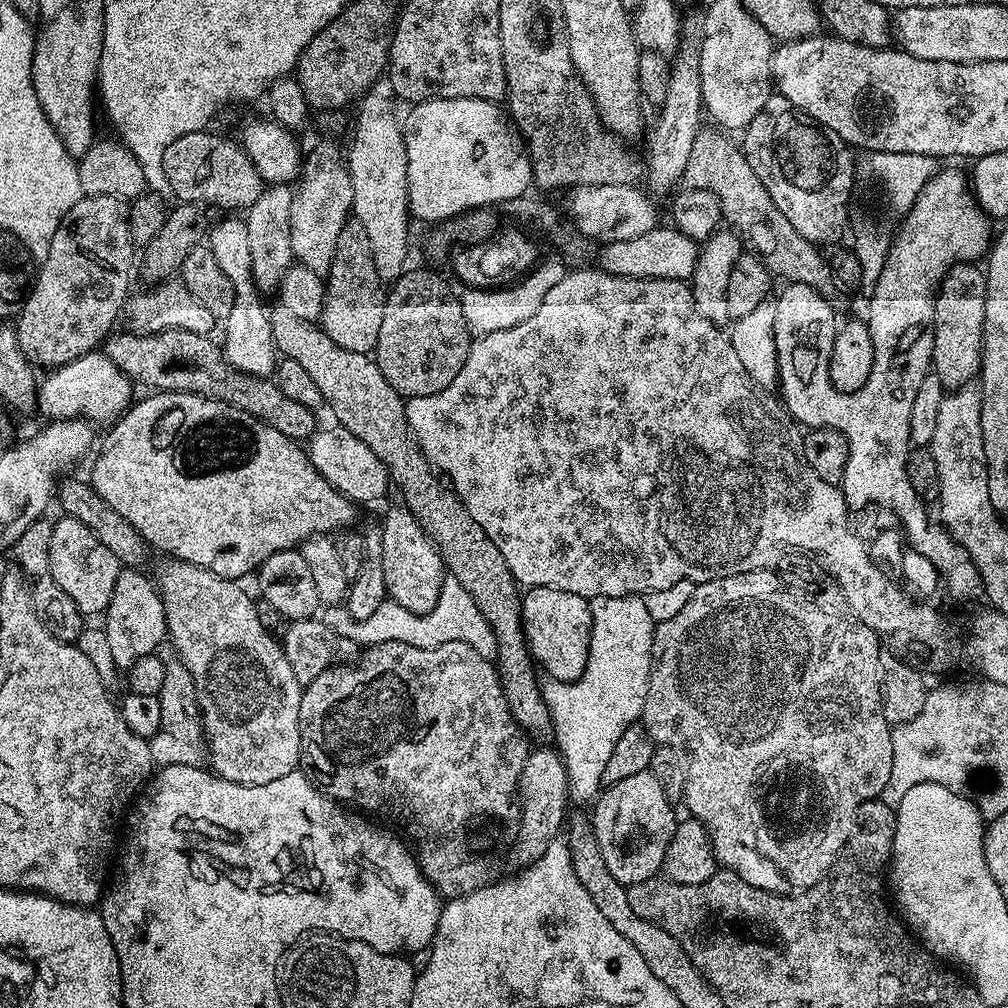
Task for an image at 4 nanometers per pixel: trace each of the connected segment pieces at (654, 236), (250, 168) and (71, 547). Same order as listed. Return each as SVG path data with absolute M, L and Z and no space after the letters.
M657 226L638 238L622 242L607 241L599 249L598 267L612 276L633 276L643 280L683 280L691 281L694 268L698 266L701 245L679 232L674 226Z
M205 130L182 134L178 142L170 142L170 146L166 146L164 157L160 159L160 166L162 175L170 181L170 187L174 190L177 201L197 206L213 204L216 208L240 208L240 210L247 210L254 202L258 202L258 198L264 193L265 181L261 180L254 162L244 153L243 147L235 139L232 140L227 140L224 136L215 136L212 130Z
M67 514L61 517L60 521L57 519L53 523L50 534L48 553L52 577L58 586L62 586L62 590L66 590L66 594L70 594L70 598L74 598L74 604L85 617L99 617L108 610L108 603L114 594L114 582L118 582L122 565L106 546L100 544L100 539L87 524Z

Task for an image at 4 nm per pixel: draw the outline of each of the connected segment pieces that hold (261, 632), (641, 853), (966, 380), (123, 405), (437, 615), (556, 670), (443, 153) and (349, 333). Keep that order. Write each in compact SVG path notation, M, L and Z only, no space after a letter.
M168 558L160 568L160 580L158 579L158 591L160 600L164 604L166 614L166 626L168 627L167 639L172 640L175 655L190 670L194 678L194 690L196 691L196 706L199 719L204 724L203 735L206 737L206 756L212 759L211 771L223 780L248 784L250 786L262 786L266 782L278 782L278 778L286 778L286 774L297 771L301 767L300 759L300 703L302 702L302 685L300 679L294 674L290 662L286 658L281 641L271 631L262 626L259 621L258 610L255 609L256 600L248 597L248 592L243 588L243 583L227 580L202 566L196 566L185 560Z
M649 770L642 774L634 774L630 778L622 778L622 782L607 785L601 791L592 810L592 817L590 817L592 833L600 842L600 849L610 874L614 874L614 878L618 878L620 884L625 886L637 884L661 875L666 850L676 833L678 812L666 802L666 790L662 782L658 782L655 771Z
M972 262L956 264L949 270L934 296L936 309L932 319L934 346L932 368L945 389L955 390L973 383L979 377L984 357L984 319L986 318L986 282L983 267Z
M103 351L87 352L61 368L49 371L38 384L38 408L52 420L83 418L93 425L111 425L133 403L133 381Z
M451 574L445 575L442 590L438 594L438 602L434 602L434 610L426 614L414 614L406 610L406 606L398 606L398 602L386 599L370 618L354 619L344 606L328 606L323 609L322 619L334 634L342 638L350 638L357 646L371 646L382 642L406 642L410 646L433 648L446 642L466 642L466 646L474 646L478 654L492 658L496 655L496 635L474 602L470 594L466 594L466 586L458 582Z
M529 588L522 596L522 611L524 613L524 633L525 639L528 641L528 650L532 654L533 661L541 669L548 671L547 675L553 680L577 680L586 670L588 662L588 651L592 642L592 606L585 597L578 594L570 594L566 590L558 590L557 588Z
M450 98L449 100L424 100L421 104L411 105L407 110L408 117L403 117L402 131L404 133L404 145L406 146L406 158L408 159L408 210L413 217L420 222L447 222L468 212L471 208L487 208L507 205L514 198L525 195L533 187L532 162L528 159L526 145L520 139L515 127L510 123L509 117L503 111L499 112L497 105L490 100L475 100L474 98Z
M354 218L349 219L338 234L332 269L326 274L322 331L346 350L371 353L378 342L378 330L382 330L382 321L380 300L376 300L376 283L373 283L368 240L365 237L366 230L362 222Z

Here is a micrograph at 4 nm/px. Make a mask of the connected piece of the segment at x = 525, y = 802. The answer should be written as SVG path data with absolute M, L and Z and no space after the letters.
M533 747L528 753L518 789L520 831L510 849L510 856L520 866L532 864L539 856L546 854L549 844L561 835L560 827L564 824L564 807L567 804L570 804L570 789L563 756L555 747Z

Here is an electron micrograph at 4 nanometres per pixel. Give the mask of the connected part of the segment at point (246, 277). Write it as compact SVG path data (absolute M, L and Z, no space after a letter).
M247 219L220 220L213 223L206 233L206 247L214 254L214 262L234 286L234 310L223 317L224 357L239 372L267 377L278 363L278 353L272 342L272 323L268 320L269 311L260 305L261 293L252 280L250 262L250 230Z

